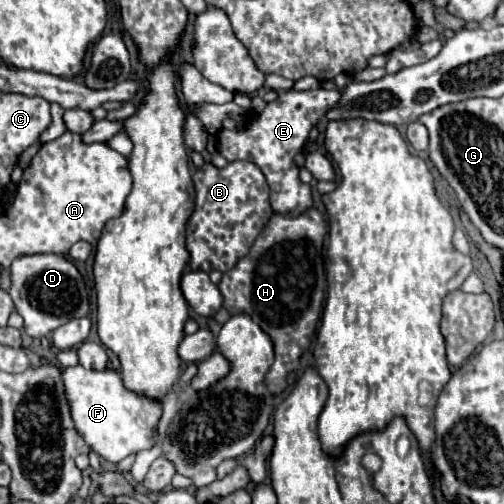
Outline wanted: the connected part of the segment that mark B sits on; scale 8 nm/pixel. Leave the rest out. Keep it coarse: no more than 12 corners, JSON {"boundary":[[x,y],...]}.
{"boundary":[[252,161],[192,175],[190,269],[230,271],[272,217]]}

